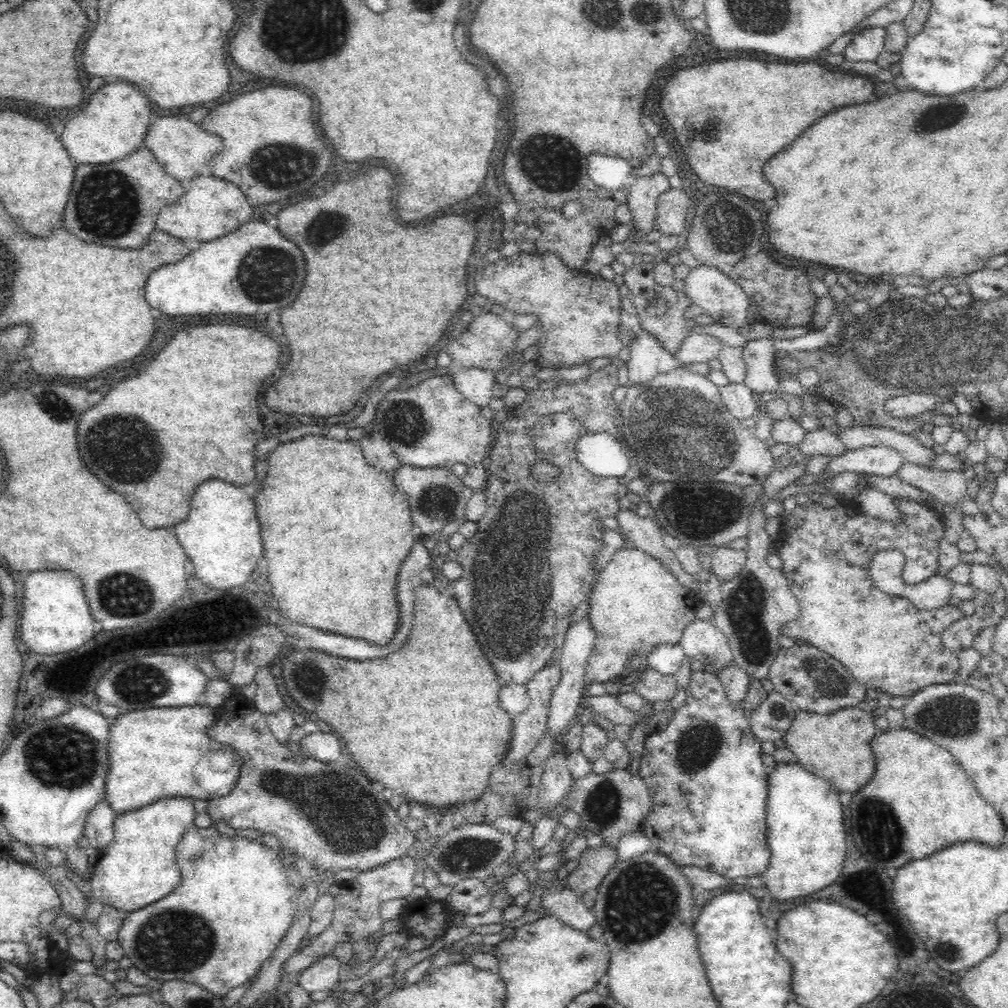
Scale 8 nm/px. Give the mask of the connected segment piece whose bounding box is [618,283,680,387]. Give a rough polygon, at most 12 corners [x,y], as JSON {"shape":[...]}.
{"shape":[[625,283],[620,326],[632,343],[626,386],[647,385],[680,361],[642,329]]}

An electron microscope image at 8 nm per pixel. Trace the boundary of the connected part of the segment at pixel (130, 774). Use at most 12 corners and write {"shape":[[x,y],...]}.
{"shape":[[201,703],[110,724],[104,801],[115,814],[209,797],[193,770],[225,747]]}

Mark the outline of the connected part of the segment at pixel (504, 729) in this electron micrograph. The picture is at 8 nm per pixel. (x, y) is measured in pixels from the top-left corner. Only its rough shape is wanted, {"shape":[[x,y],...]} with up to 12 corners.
{"shape":[[416,586],[410,640],[268,670],[368,778],[476,800],[513,717],[456,599]]}

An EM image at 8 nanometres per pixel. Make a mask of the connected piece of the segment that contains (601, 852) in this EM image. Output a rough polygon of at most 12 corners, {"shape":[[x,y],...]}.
{"shape":[[615,847],[589,849],[565,882],[580,898],[596,891]]}

